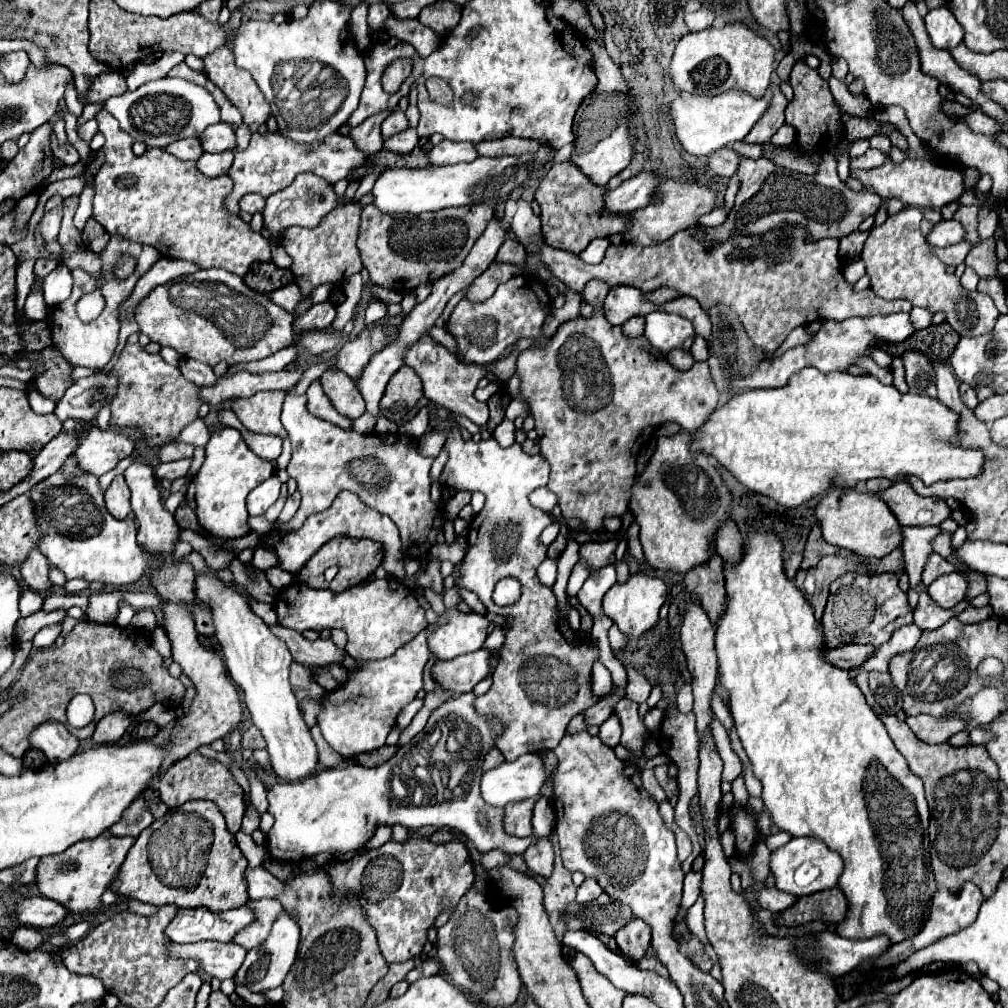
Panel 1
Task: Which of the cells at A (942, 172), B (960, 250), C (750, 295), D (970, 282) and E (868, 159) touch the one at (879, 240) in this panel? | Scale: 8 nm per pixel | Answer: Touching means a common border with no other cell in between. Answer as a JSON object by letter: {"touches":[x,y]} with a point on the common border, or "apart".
{"A":{"touches":[914,205]},"B":{"touches":[935,254]},"C":{"touches":[891,299]},"D":{"touches":[964,287]},"E":"apart"}

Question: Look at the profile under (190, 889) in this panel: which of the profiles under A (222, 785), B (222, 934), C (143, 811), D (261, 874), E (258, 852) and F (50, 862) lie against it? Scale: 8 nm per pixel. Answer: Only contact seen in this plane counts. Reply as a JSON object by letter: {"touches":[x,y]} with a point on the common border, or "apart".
{"A":{"touches":[219,811]},"B":{"touches":[211,910]},"C":{"touches":[146,828]},"D":{"touches":[246,883]},"E":{"touches":[240,849]},"F":{"touches":[122,863]}}

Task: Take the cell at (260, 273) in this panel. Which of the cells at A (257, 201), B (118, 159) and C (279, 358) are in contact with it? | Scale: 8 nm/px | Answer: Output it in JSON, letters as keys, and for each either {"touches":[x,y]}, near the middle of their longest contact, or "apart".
{"A":"apart","B":{"touches":[254,263]},"C":"apart"}

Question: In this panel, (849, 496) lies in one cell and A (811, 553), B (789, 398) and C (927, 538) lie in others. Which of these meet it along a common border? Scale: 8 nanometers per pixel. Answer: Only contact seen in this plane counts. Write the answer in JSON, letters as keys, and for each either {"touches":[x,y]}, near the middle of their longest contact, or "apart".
{"A":{"touches":[827,540]},"B":{"touches":[836,486]},"C":{"touches":[900,536]}}

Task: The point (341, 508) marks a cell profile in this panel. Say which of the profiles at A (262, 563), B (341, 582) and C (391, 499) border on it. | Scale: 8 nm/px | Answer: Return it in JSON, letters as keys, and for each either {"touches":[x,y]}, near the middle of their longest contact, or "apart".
{"A":{"touches":[272,552]},"B":{"touches":[346,536]},"C":{"touches":[365,505]}}

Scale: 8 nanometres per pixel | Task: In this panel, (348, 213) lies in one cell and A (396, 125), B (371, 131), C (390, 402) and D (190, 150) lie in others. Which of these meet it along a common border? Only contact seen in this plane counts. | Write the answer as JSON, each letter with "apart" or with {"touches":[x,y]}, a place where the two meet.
{"A":"apart","B":"apart","C":"apart","D":"apart"}

